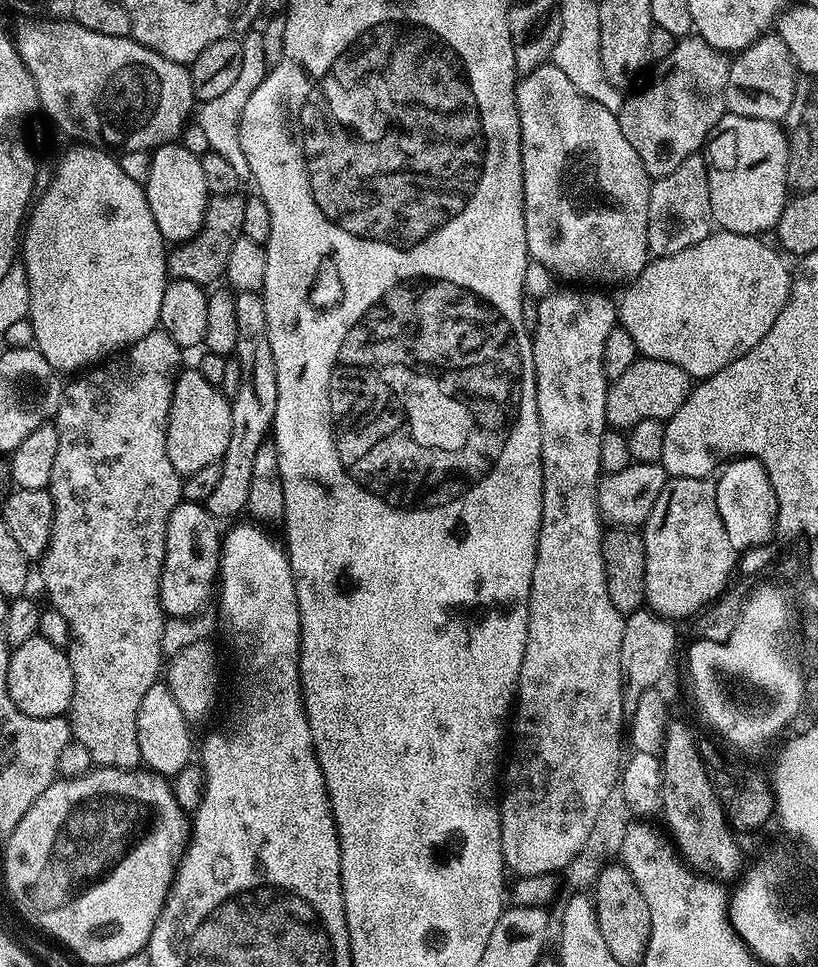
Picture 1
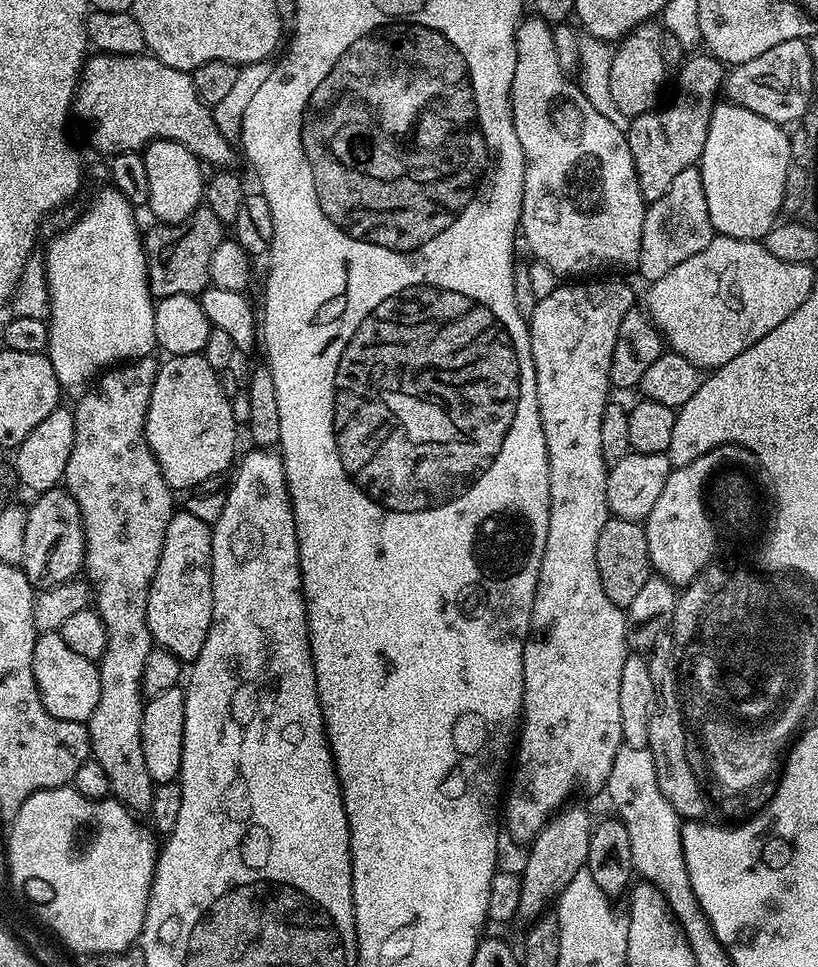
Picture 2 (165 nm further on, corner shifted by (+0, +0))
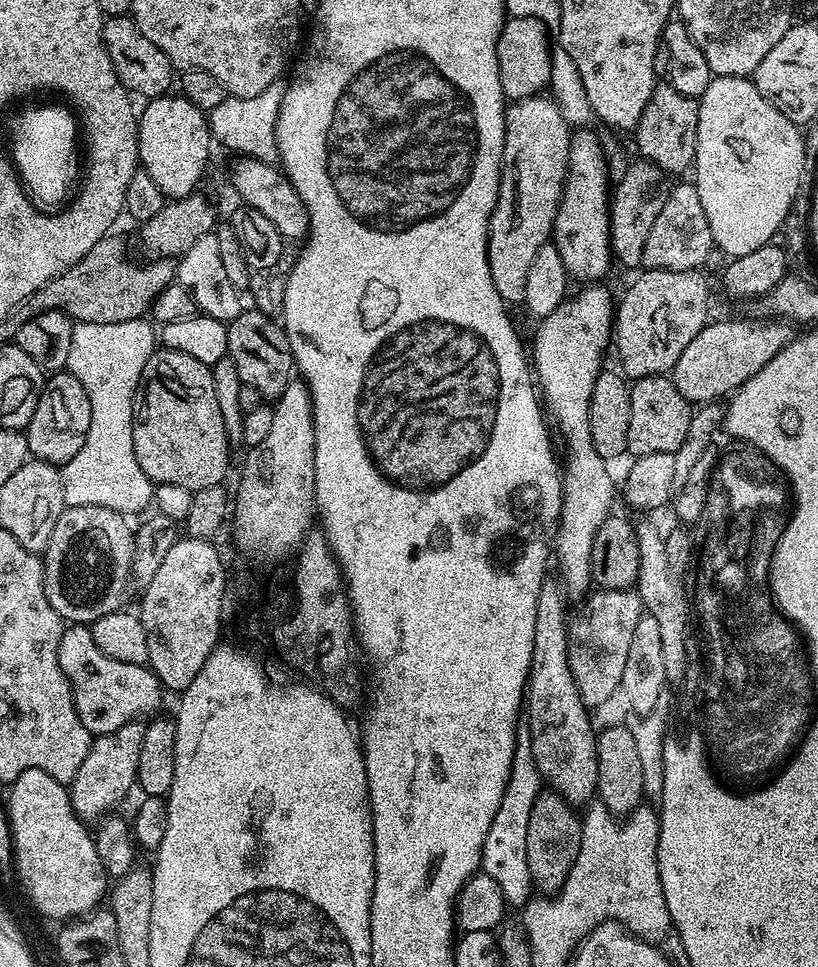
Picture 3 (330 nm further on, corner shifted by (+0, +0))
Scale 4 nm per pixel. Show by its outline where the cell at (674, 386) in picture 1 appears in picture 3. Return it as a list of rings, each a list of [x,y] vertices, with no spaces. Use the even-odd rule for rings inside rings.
[[[776,318],[764,320],[716,320],[704,325],[704,329],[682,350],[682,358],[672,368],[670,379],[673,386],[689,404],[699,406],[719,401],[742,387],[778,350],[794,338],[793,325]]]

